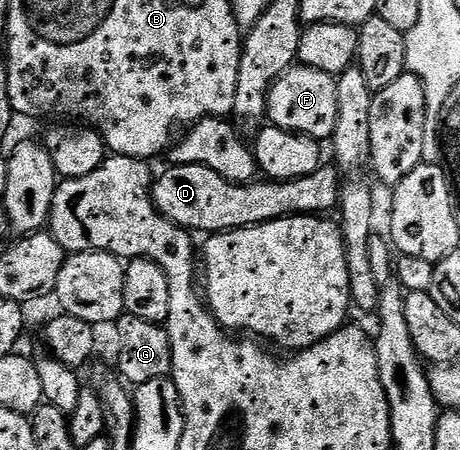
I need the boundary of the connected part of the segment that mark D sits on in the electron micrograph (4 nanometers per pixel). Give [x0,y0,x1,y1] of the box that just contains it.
[152,165,340,235]

